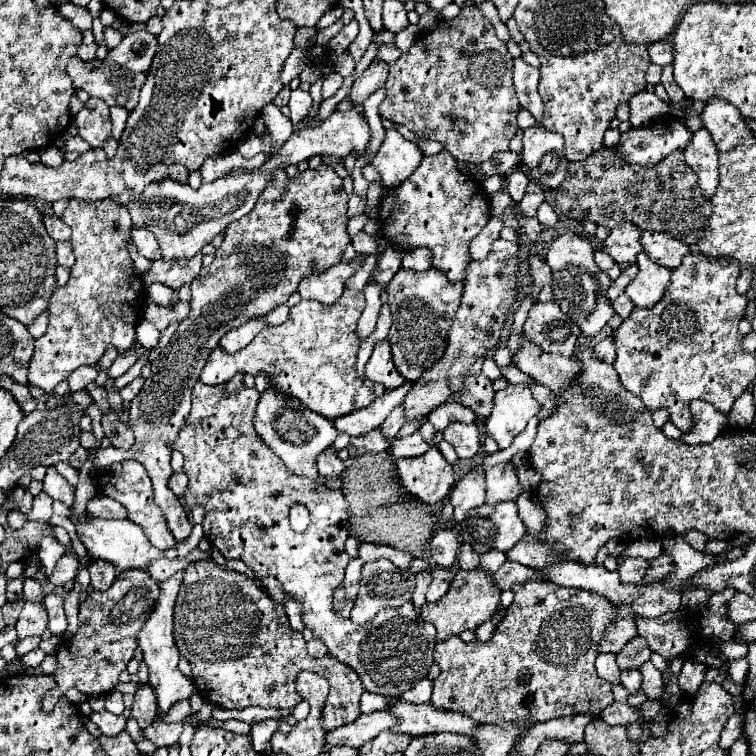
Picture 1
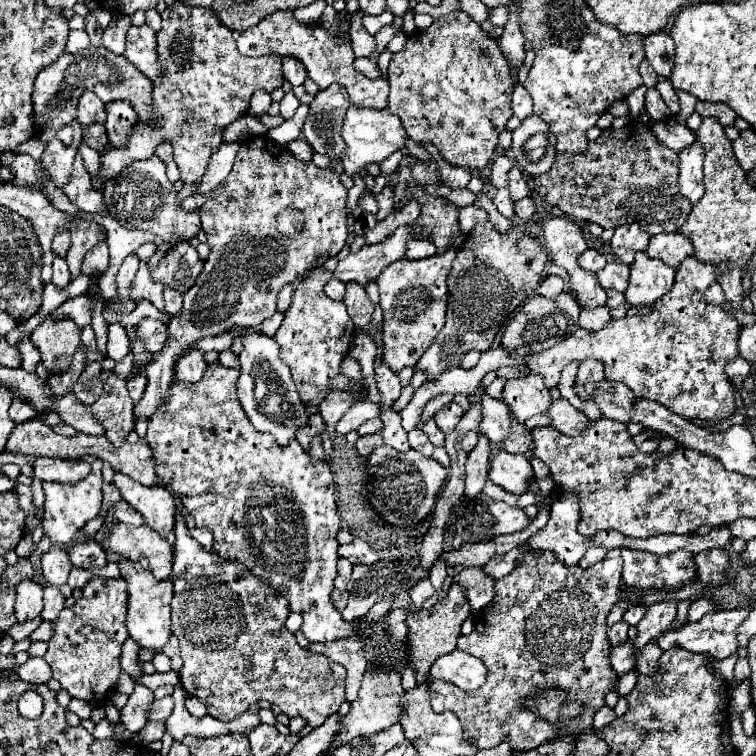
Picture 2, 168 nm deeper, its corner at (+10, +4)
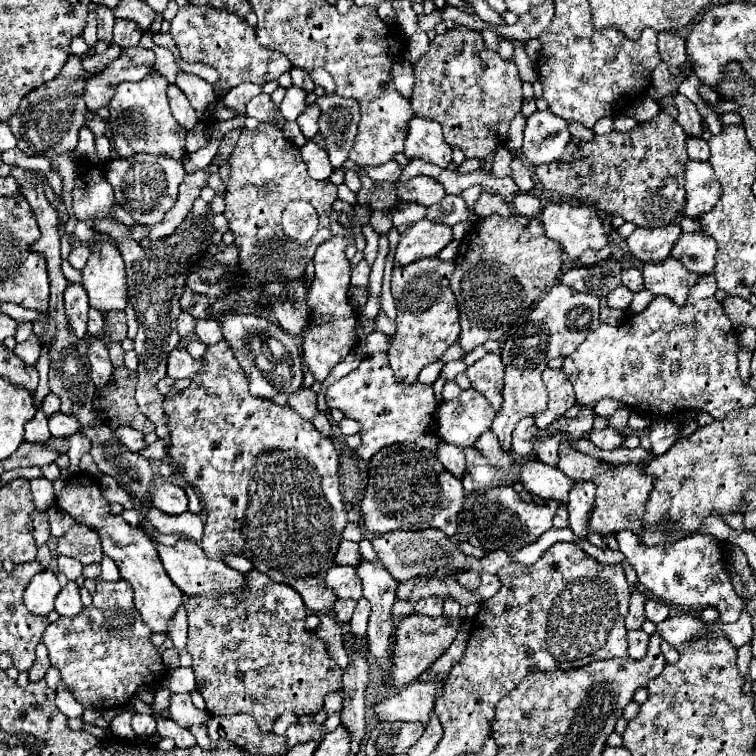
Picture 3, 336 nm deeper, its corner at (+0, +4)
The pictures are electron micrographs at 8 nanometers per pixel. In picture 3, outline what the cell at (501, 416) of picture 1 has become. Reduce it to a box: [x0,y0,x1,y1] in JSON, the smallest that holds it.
[534,369,576,427]

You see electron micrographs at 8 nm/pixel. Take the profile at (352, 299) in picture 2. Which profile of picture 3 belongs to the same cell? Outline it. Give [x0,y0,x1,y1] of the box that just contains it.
[352,259,370,289]

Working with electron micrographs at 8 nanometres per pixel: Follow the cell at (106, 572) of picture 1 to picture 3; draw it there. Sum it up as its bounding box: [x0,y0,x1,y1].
[58,527,104,565]

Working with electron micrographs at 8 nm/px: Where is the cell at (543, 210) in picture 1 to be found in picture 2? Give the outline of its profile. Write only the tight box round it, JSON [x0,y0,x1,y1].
[514,197,536,219]

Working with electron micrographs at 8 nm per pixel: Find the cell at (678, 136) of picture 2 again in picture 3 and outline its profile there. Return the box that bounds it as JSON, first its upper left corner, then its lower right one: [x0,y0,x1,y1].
[686,137,710,161]

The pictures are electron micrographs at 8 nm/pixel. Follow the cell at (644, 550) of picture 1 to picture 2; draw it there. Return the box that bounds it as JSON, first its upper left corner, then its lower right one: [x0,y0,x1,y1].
[432,549,622,751]

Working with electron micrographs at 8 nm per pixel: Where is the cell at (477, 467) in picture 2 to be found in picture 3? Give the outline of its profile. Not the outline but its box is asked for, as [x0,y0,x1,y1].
[492,285,600,451]

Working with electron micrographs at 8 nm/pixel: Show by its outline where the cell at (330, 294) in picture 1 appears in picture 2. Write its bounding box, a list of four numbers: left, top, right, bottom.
[334,225,426,287]

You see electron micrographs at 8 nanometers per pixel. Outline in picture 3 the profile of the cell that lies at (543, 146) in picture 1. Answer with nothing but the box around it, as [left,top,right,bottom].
[522,111,570,165]

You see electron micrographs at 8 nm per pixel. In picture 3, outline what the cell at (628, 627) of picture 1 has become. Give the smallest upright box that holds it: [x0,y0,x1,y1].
[646,599,670,625]

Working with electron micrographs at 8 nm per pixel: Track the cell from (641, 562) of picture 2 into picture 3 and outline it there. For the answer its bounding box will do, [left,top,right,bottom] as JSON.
[616,531,744,623]

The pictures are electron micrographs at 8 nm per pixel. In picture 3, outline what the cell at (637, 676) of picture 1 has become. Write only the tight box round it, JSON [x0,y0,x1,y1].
[628,629,650,659]

